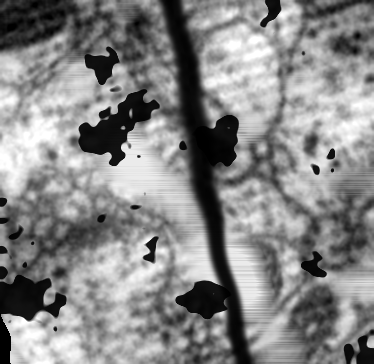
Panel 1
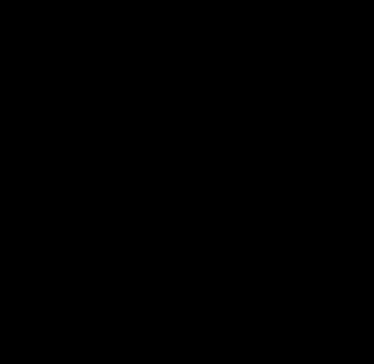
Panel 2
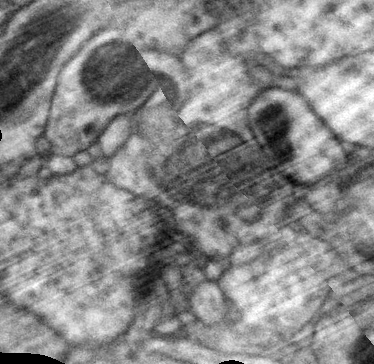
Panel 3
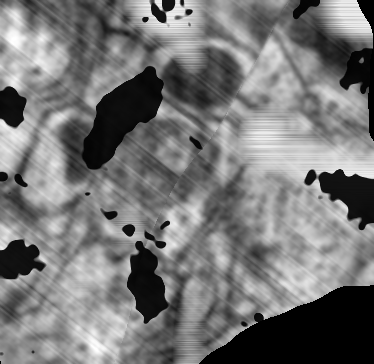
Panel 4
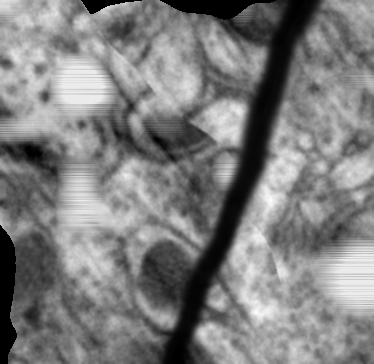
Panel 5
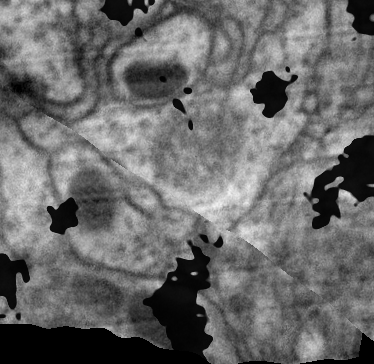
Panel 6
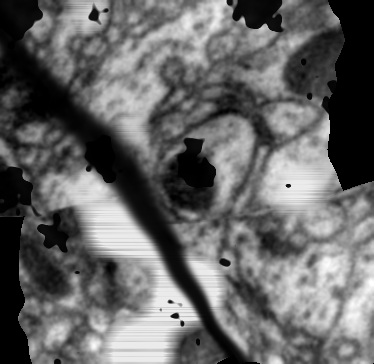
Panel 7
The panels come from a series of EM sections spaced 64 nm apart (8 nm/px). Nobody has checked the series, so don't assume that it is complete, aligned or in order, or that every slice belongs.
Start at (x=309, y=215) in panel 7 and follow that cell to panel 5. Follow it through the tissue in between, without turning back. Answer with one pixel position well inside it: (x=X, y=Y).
(x=93, y=51)

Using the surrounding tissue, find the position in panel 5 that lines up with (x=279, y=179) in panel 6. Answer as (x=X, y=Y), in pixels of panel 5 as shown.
(x=289, y=221)

